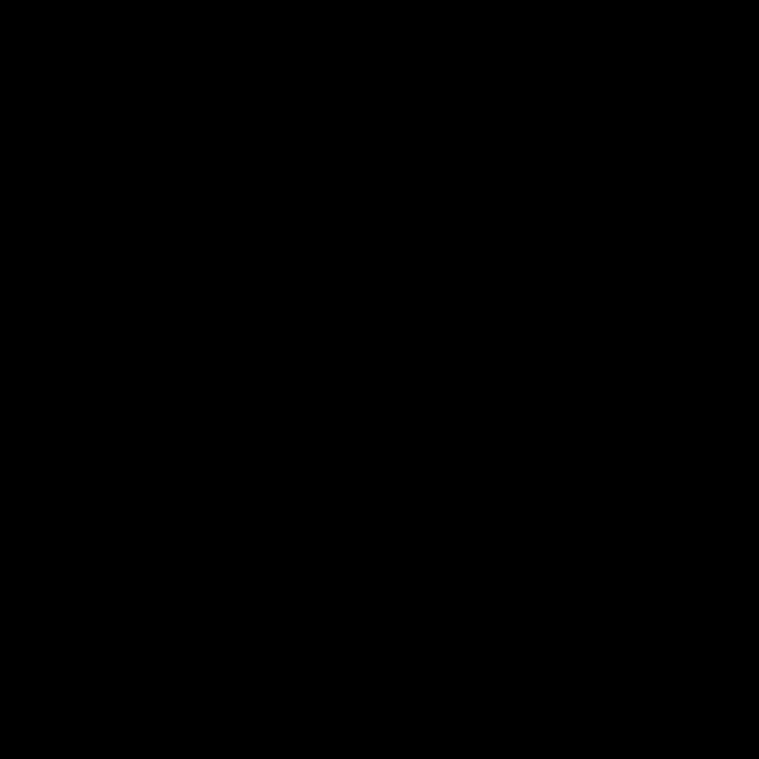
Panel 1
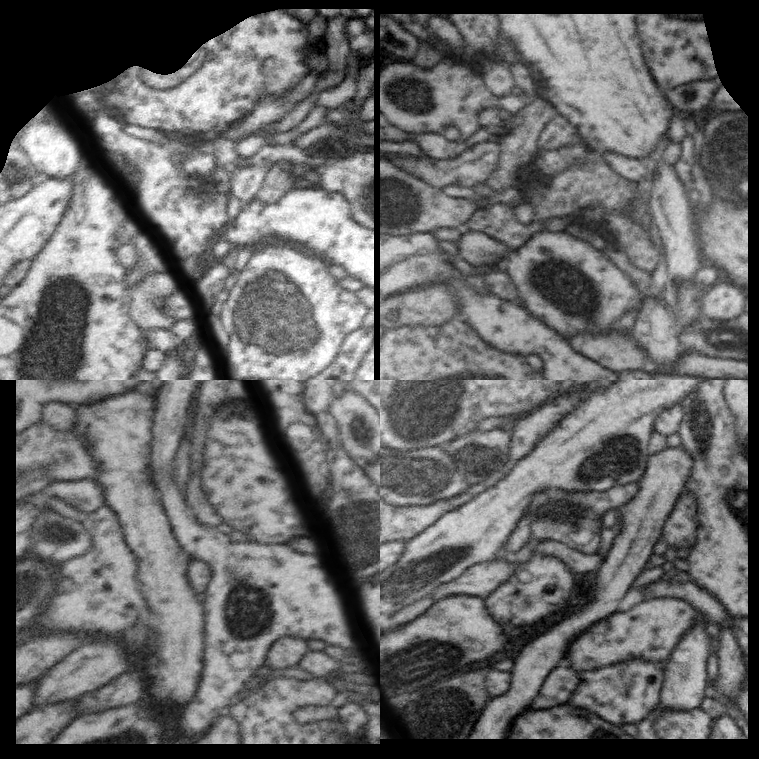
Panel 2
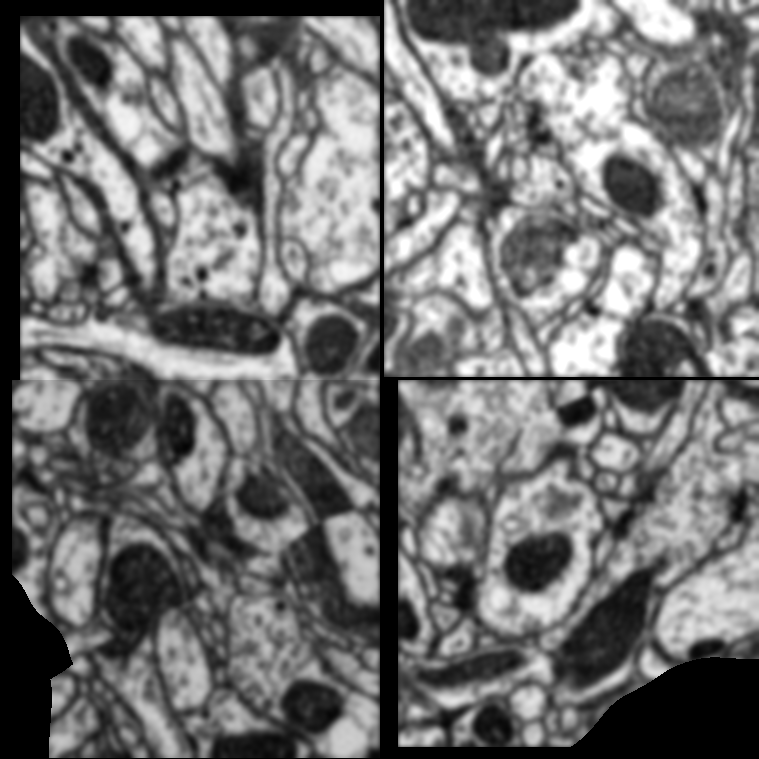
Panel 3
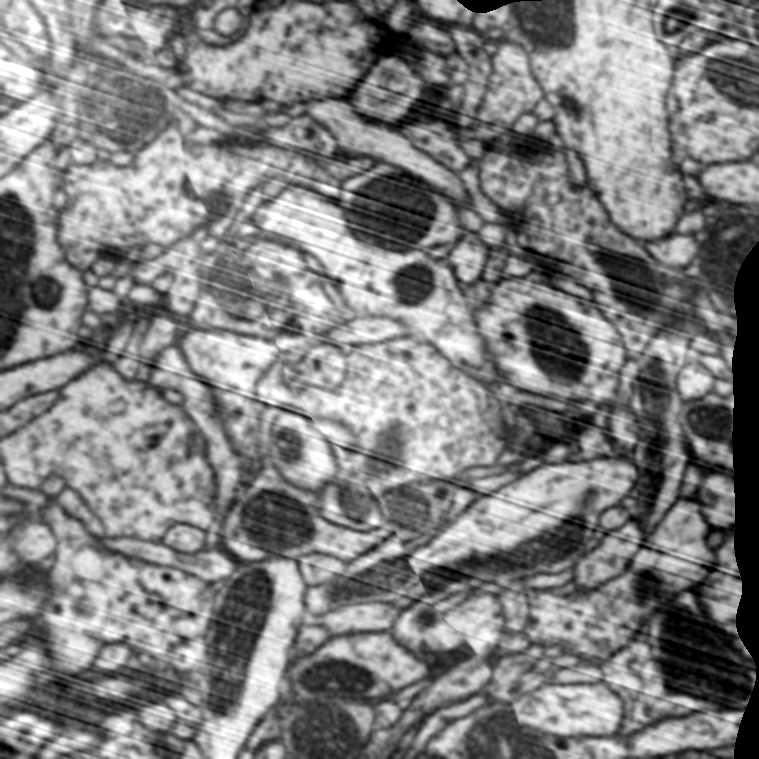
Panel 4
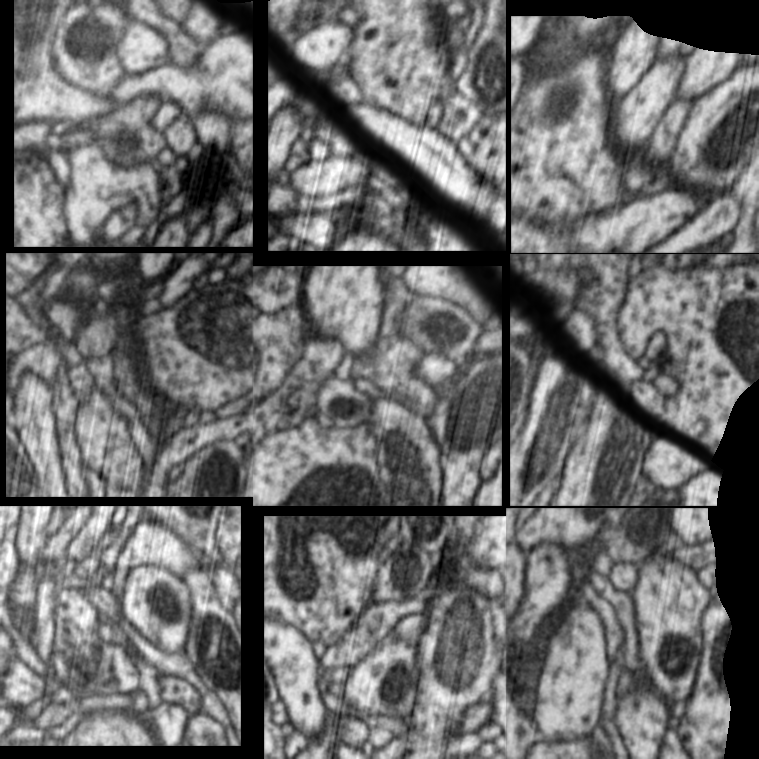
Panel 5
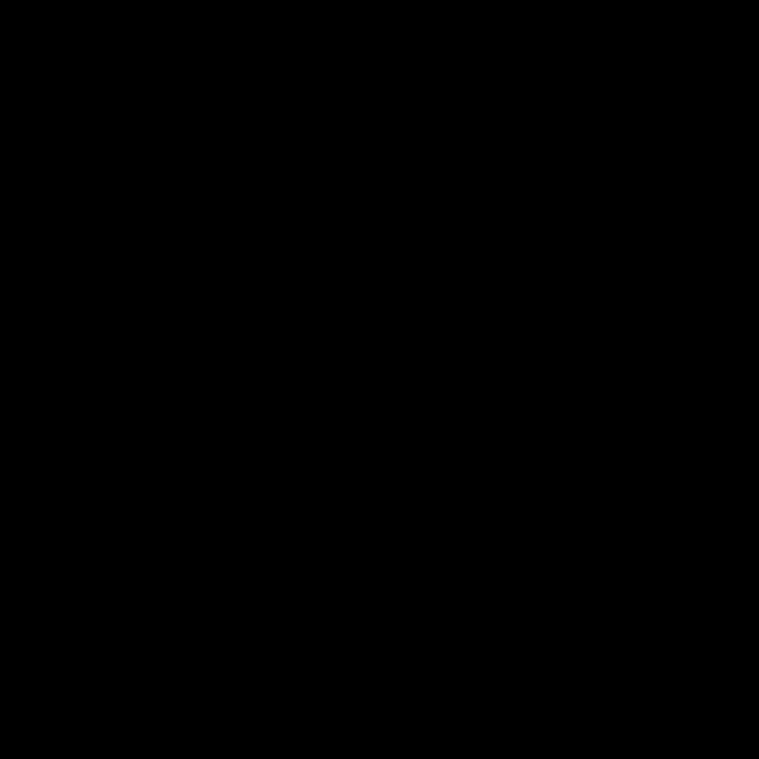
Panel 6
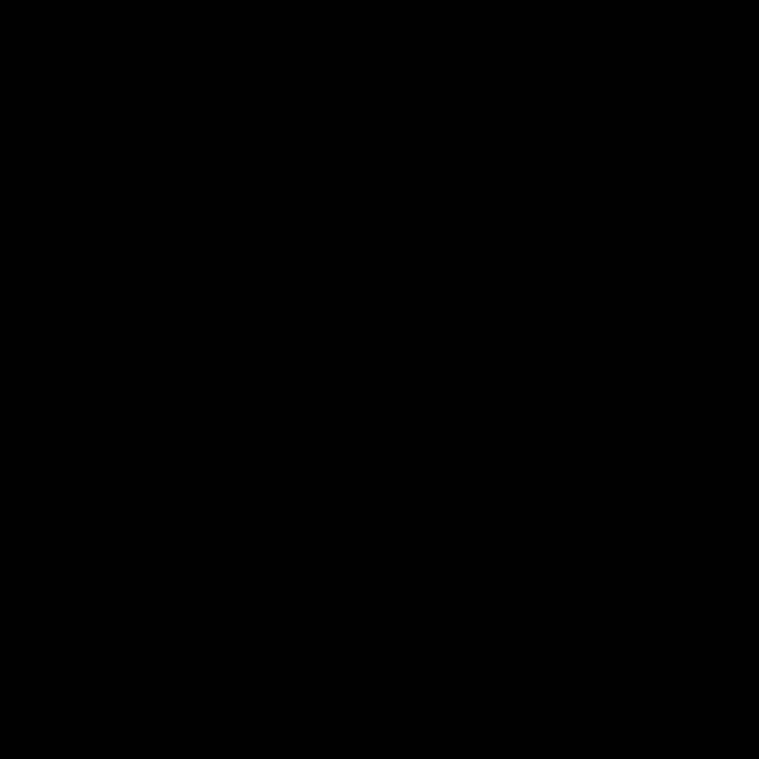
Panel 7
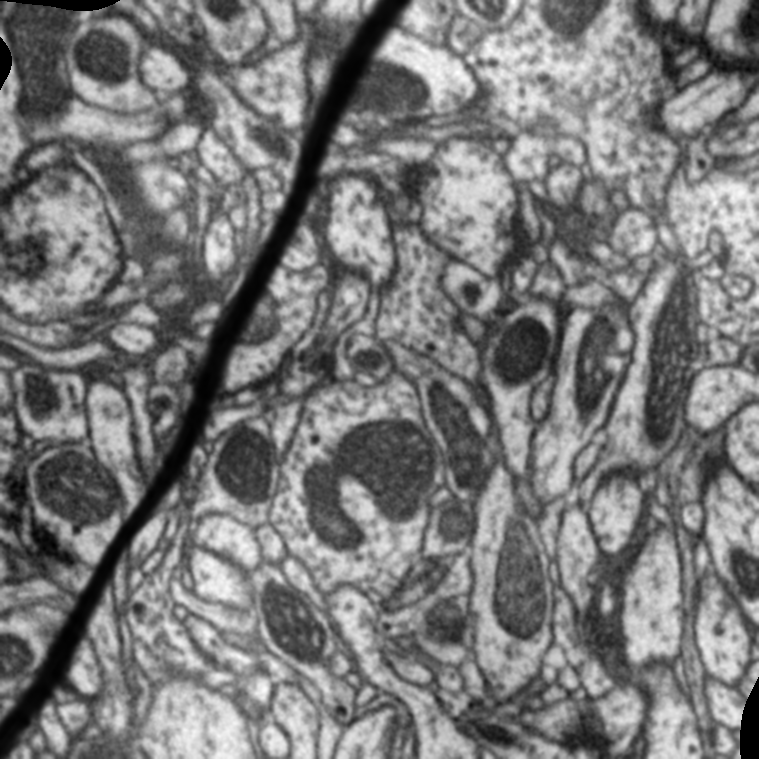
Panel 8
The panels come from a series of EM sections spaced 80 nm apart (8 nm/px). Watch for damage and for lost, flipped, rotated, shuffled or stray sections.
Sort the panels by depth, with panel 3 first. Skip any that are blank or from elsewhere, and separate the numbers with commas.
3, 4, 2, 5, 8

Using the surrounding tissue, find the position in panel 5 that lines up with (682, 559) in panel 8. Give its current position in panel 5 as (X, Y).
(608, 619)

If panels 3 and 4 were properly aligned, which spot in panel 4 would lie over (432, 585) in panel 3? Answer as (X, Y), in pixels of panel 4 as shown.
(562, 456)

